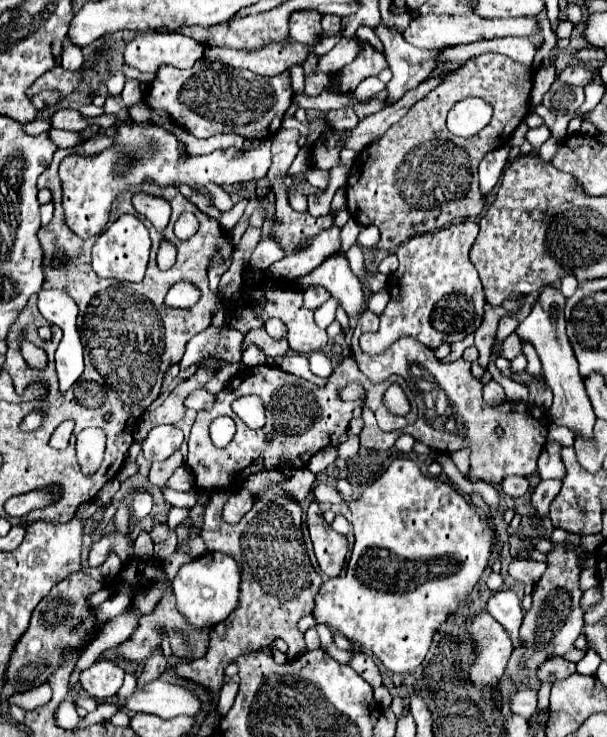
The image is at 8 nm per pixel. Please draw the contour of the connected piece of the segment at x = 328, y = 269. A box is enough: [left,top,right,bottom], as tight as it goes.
[291,250,363,316]

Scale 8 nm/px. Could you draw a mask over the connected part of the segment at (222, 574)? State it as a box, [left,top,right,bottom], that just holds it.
[173,552,239,626]

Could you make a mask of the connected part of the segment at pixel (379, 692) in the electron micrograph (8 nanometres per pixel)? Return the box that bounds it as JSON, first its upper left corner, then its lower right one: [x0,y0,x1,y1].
[373,686,393,709]

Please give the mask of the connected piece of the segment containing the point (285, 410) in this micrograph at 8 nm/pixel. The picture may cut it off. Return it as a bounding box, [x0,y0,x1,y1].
[185,356,418,492]

